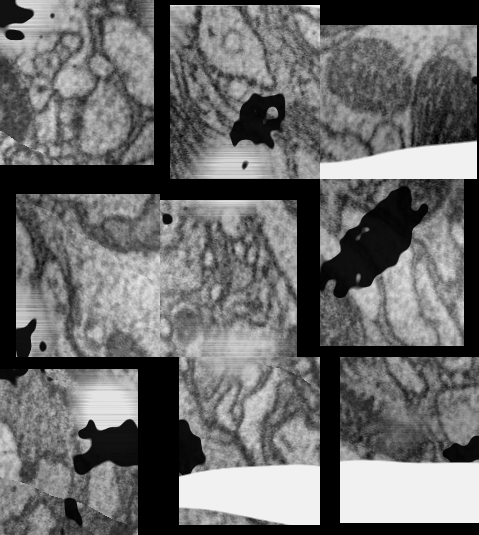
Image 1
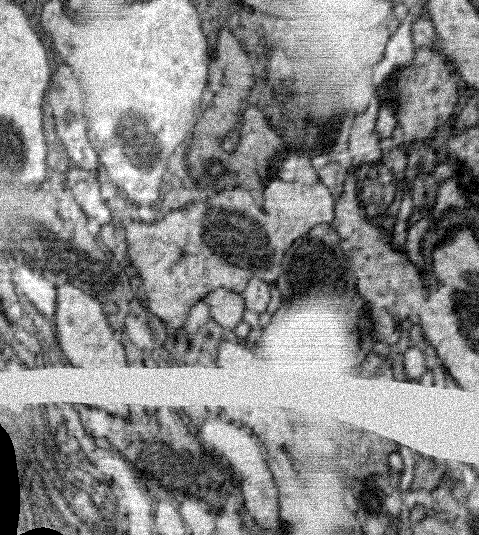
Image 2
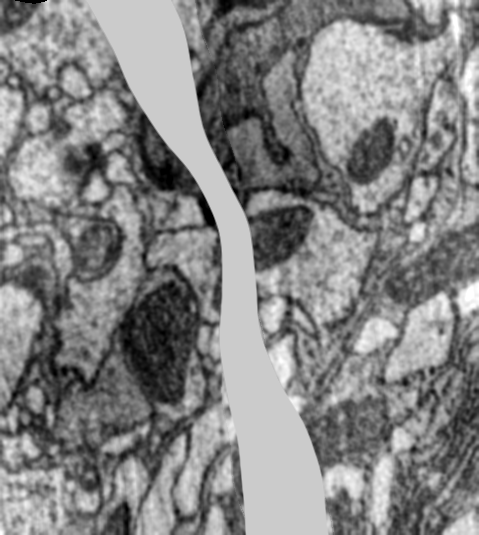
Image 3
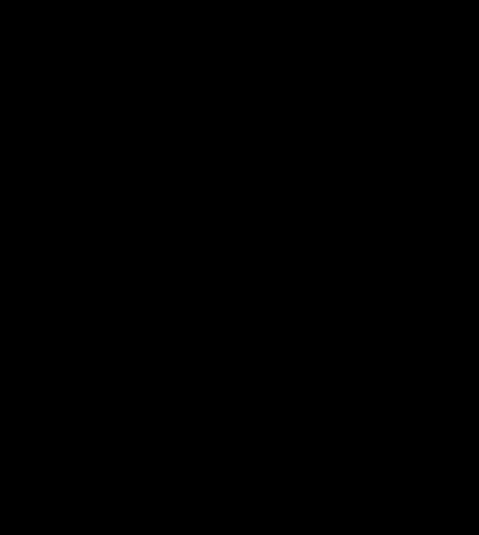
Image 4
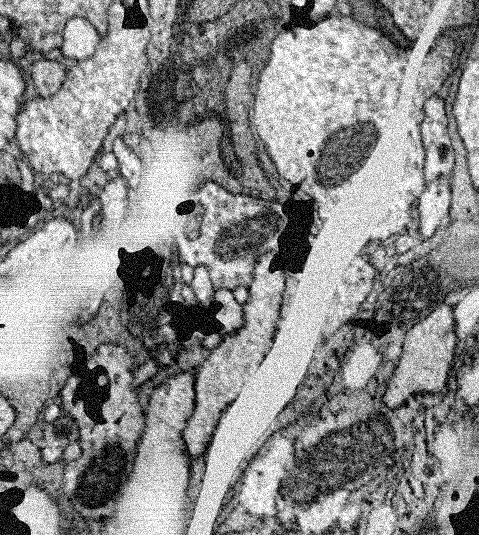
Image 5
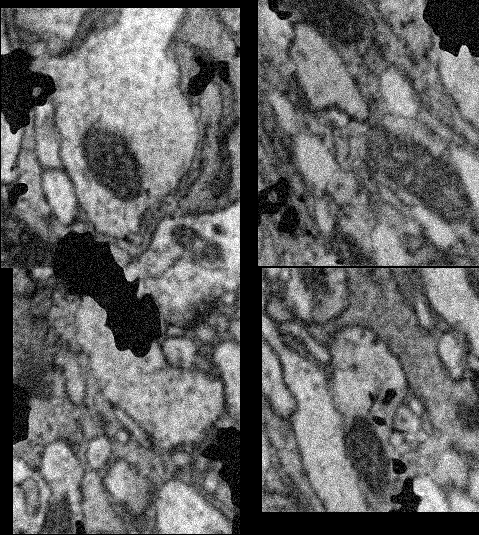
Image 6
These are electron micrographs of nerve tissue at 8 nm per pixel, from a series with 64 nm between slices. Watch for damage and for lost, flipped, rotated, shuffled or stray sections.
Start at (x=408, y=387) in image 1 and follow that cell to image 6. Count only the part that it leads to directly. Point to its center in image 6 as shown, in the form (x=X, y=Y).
(x=56, y=185)

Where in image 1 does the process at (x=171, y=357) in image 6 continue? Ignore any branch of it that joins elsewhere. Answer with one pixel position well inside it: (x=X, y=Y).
(x=100, y=68)

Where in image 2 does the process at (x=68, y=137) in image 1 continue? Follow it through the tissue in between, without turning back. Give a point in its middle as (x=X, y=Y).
(x=384, y=124)

